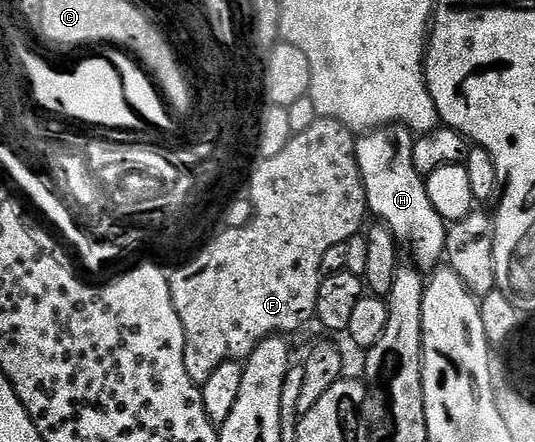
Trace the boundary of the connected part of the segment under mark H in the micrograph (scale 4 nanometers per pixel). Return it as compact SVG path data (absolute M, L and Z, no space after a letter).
M390 125L377 126L374 130L361 133L356 138L356 163L362 176L362 184L368 201L368 213L379 225L385 228L396 237L397 243L405 251L412 253L411 261L417 270L421 272L432 272L445 261L444 245L448 231L446 223L438 212L434 212L434 204L430 204L430 196L426 196L425 175L414 168L414 141L413 131L404 126Z

